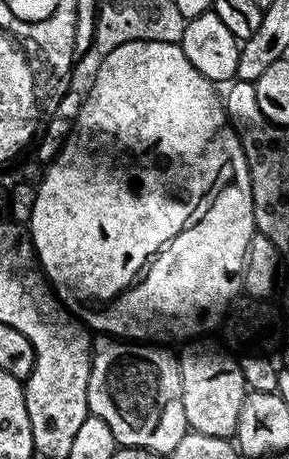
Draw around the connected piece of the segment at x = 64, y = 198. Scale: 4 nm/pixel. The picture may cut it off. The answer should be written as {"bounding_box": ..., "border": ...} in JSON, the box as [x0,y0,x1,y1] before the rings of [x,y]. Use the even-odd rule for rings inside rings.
{"bounding_box":[28,41,256,341],"border":[[[132,41],[131,43],[120,45],[116,49],[112,49],[112,53],[101,56],[99,63],[102,64],[95,69],[94,75],[92,71],[92,78],[89,80],[86,88],[86,97],[82,100],[82,108],[78,110],[78,118],[73,120],[72,134],[63,143],[62,150],[58,152],[57,159],[53,160],[47,166],[50,168],[47,171],[45,168],[44,174],[37,184],[36,205],[32,205],[32,213],[30,214],[28,224],[28,234],[30,242],[34,244],[34,254],[38,257],[38,265],[42,269],[42,274],[45,275],[46,281],[50,284],[54,294],[64,304],[65,310],[81,320],[87,328],[93,329],[95,327],[96,330],[102,331],[98,333],[105,333],[110,337],[125,337],[130,341],[154,341],[157,340],[154,339],[157,335],[190,335],[205,319],[216,318],[229,305],[230,298],[237,291],[241,292],[243,290],[242,270],[246,268],[248,245],[250,244],[251,237],[256,233],[256,228],[254,225],[254,202],[252,201],[250,170],[246,164],[246,154],[242,148],[242,139],[237,130],[232,126],[230,118],[226,115],[226,105],[219,88],[211,83],[210,80],[206,79],[204,73],[200,73],[200,69],[196,69],[196,65],[192,65],[192,61],[188,61],[184,49],[179,44],[165,43],[164,41]]]}

